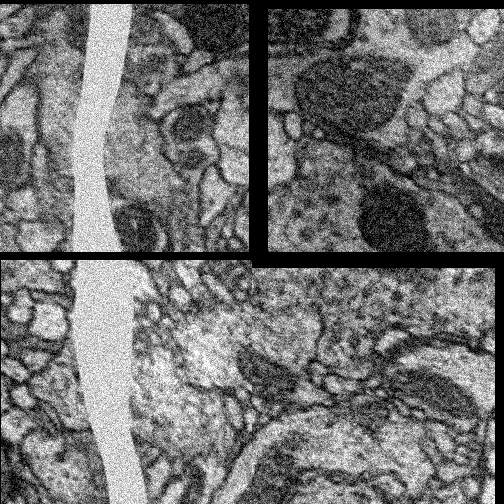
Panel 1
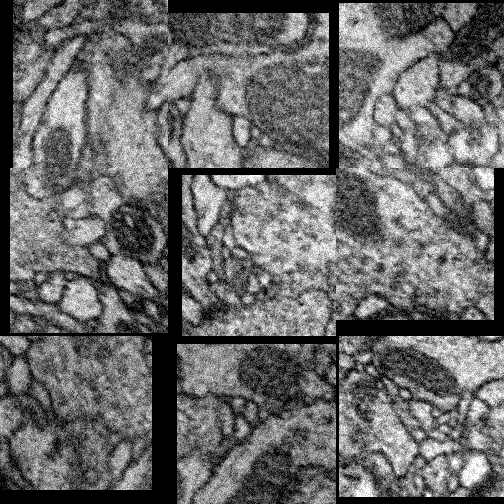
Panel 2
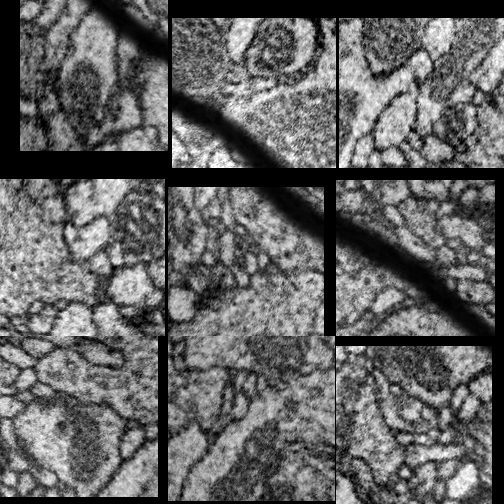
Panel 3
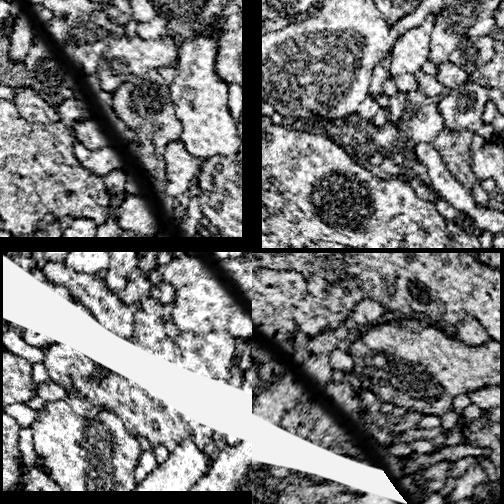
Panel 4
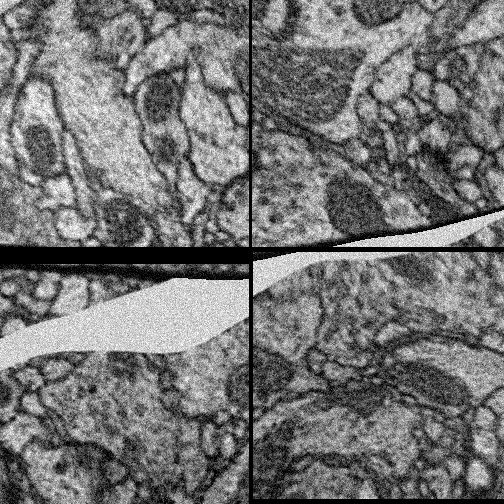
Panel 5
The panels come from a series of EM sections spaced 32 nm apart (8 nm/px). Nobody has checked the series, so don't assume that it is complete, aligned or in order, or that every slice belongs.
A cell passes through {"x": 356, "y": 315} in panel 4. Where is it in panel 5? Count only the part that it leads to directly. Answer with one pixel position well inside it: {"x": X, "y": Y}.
{"x": 393, "y": 331}

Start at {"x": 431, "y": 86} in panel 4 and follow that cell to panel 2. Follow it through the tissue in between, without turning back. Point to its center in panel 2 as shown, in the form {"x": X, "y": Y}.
{"x": 447, "y": 122}

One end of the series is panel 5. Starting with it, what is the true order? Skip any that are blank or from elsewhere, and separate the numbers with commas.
5, 1, 2, 3, 4

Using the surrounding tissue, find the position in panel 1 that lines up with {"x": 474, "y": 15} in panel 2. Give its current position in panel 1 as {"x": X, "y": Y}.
{"x": 498, "y": 29}

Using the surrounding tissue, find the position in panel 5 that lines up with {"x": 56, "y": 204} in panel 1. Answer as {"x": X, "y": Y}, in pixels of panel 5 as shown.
{"x": 90, "y": 193}

